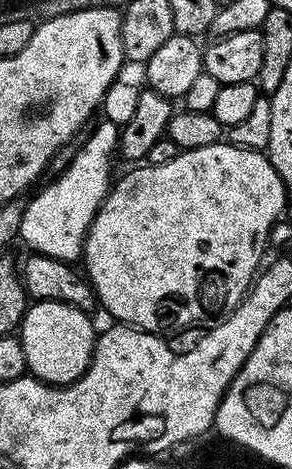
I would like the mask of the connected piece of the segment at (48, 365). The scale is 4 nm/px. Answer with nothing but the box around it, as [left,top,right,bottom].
[18,300,97,386]

